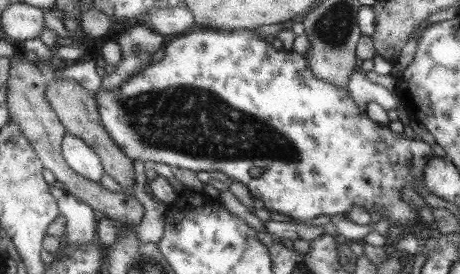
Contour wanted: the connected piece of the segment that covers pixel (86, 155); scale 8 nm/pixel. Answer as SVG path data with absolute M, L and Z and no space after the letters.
M66 133L62 139L62 155L64 161L78 175L95 183L100 183L104 176L104 165L89 145L81 137Z

